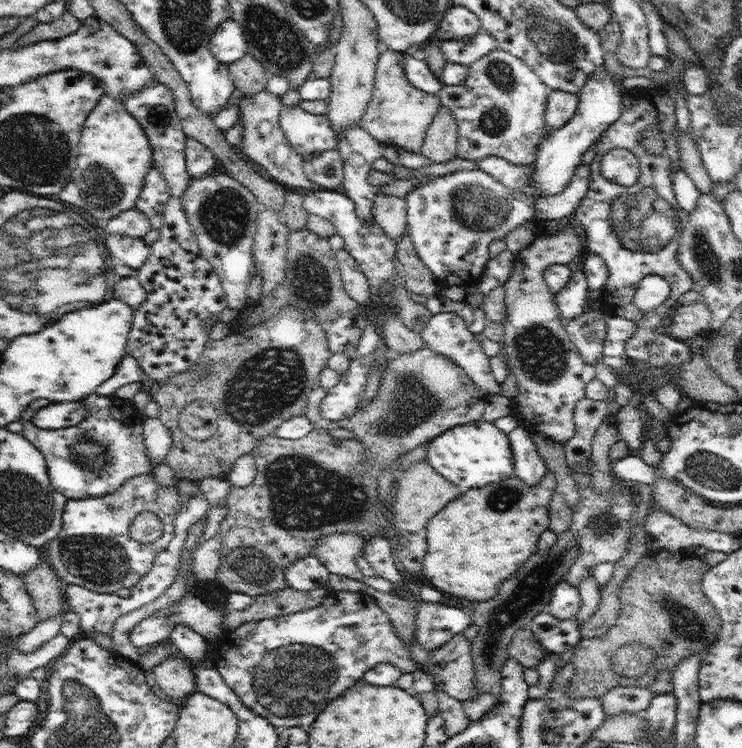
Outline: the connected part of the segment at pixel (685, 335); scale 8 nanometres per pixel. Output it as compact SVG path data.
M702 300L690 305L678 304L673 309L672 317L675 320L671 324L673 337L679 341L685 342L711 328L711 312Z

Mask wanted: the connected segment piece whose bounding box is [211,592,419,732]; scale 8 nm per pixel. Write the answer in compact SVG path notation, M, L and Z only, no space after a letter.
M349 592L336 594L336 598L326 598L321 606L312 609L228 628L214 641L211 658L225 683L240 697L244 706L266 718L277 730L299 726L308 732L310 724L326 708L326 702L338 698L338 694L362 680L377 664L393 664L403 673L412 673L419 667L394 631L394 624L386 612L372 598L340 596L352 594Z

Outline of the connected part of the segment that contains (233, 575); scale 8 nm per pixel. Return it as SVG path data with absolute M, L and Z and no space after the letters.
M239 546L226 556L222 556L221 564L214 580L226 592L243 593L252 598L287 588L283 569L278 567L260 549L252 546Z

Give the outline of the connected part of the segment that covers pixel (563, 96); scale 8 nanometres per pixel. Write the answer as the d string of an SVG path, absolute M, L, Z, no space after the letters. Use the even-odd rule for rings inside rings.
M550 90L545 124L550 133L564 127L576 113L579 98L562 90Z

